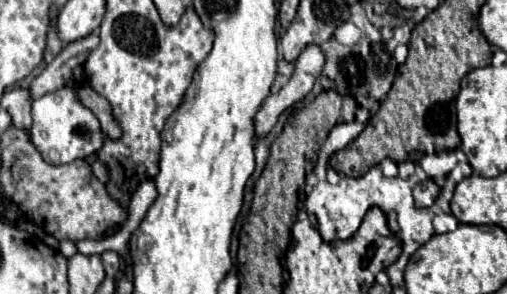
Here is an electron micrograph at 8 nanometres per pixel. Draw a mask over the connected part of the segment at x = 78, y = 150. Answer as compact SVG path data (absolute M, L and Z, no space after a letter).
M63 86L61 90L49 92L33 102L33 126L31 140L35 148L41 152L43 160L49 164L67 164L77 158L93 156L101 150L105 142L105 134L97 116L85 108L73 86Z

